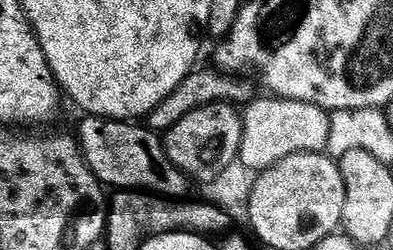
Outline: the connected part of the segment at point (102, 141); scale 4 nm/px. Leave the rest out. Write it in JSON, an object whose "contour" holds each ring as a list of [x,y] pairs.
{"contour":[[[95,116],[83,120],[78,133],[80,153],[92,169],[92,175],[105,187],[117,186],[115,189],[120,192],[151,192],[156,196],[187,192],[190,179],[170,160],[164,139],[157,131],[132,120]]]}

